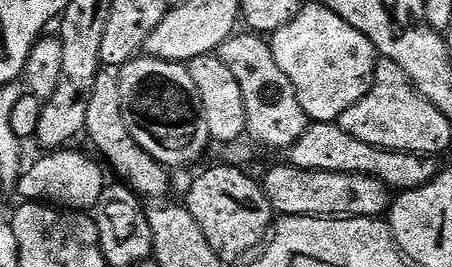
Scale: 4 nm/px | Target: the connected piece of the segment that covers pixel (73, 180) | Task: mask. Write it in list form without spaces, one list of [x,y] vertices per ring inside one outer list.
[[[58,151],[53,155],[42,155],[34,166],[27,168],[18,181],[16,190],[17,196],[22,196],[21,200],[26,203],[49,203],[51,206],[67,211],[94,211],[97,210],[102,201],[102,191],[107,188],[108,181],[102,178],[101,164],[94,163],[93,156],[85,157],[82,153],[70,153],[74,151]]]

